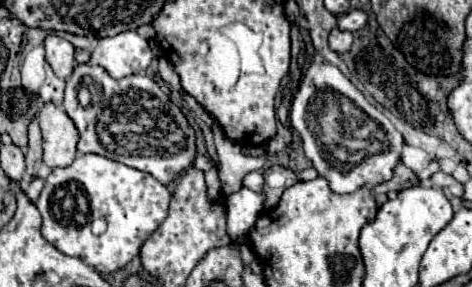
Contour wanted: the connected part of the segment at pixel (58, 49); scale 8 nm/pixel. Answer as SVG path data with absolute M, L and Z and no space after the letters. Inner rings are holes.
M48 35L44 45L46 45L46 61L50 63L52 71L60 79L68 79L76 67L74 45L58 35Z

